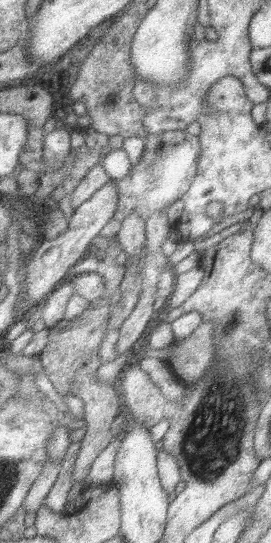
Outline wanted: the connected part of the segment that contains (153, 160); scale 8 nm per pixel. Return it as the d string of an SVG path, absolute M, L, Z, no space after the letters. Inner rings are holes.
M183 130L151 134L141 164L133 166L129 178L115 180L115 188L119 188L121 196L115 222L125 222L125 218L129 218L129 214L135 212L143 222L149 222L151 216L161 214L167 208L171 208L177 200L183 200L199 176L201 156L203 156L203 142L199 140L199 136L193 136Z

